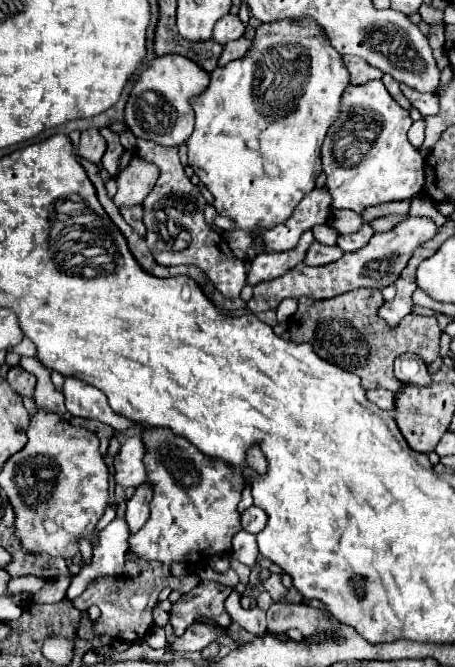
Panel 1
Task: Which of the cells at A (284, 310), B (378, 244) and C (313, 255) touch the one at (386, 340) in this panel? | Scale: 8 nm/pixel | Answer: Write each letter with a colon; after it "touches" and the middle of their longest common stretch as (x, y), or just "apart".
A: touches (294, 312)
B: touches (338, 294)
C: apart

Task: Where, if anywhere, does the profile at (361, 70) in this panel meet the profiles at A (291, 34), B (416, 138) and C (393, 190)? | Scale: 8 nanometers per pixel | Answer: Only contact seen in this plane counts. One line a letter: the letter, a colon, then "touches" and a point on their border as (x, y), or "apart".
A: touches (347, 69)
B: apart
C: touches (366, 82)

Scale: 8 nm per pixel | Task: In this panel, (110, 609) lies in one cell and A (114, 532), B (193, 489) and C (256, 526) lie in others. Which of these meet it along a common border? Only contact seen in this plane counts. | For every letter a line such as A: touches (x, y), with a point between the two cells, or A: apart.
A: touches (87, 587)
B: touches (158, 563)
C: apart

